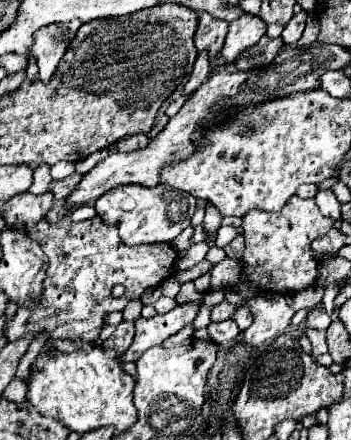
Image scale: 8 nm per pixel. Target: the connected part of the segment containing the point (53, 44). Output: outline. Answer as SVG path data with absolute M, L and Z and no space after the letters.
M75 19L69 23L57 23L57 25L53 23L53 25L37 31L37 35L33 35L35 39L33 39L31 53L37 61L39 79L43 83L49 83L53 79L53 73L79 27L81 27L81 23Z

